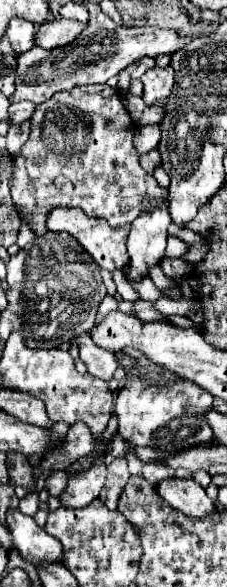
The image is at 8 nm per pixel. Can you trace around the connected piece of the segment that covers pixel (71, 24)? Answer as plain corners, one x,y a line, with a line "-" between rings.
54,19
44,23
38,29
36,45
44,49
56,49
56,47
72,43
84,29
86,29
86,23
80,23
74,19

